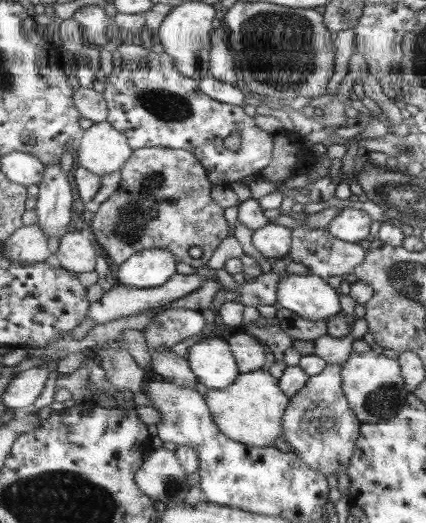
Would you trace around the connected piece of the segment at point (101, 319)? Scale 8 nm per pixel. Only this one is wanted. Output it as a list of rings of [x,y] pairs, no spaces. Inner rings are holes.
[[[175,273],[163,285],[150,288],[129,287],[113,282],[113,287],[110,290],[102,294],[97,301],[92,302],[91,308],[88,309],[88,318],[94,322],[95,326],[120,317],[138,314],[143,310],[158,309],[174,302],[177,298],[182,298],[189,292],[195,291],[203,281],[205,280],[202,280],[196,273],[189,275]]]

